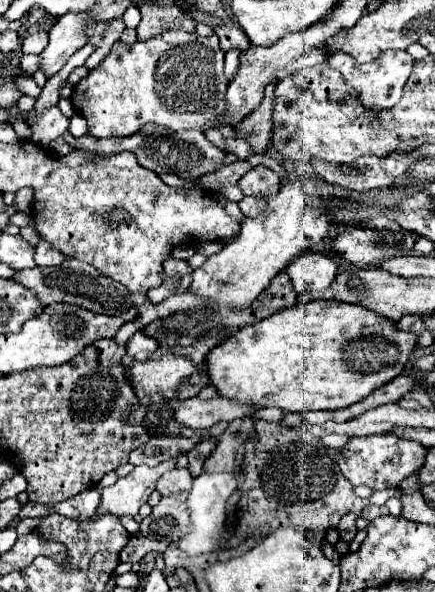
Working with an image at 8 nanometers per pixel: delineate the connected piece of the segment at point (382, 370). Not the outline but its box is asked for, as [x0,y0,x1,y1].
[206,300,414,412]

